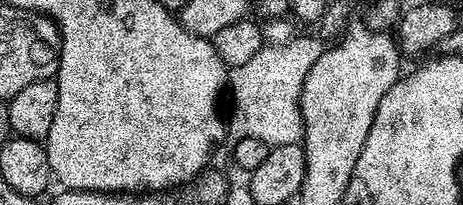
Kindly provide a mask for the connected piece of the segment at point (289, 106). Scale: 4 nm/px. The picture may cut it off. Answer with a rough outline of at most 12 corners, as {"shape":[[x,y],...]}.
{"shape":[[325,42],[265,43],[228,74],[233,138],[303,138],[302,83]]}

